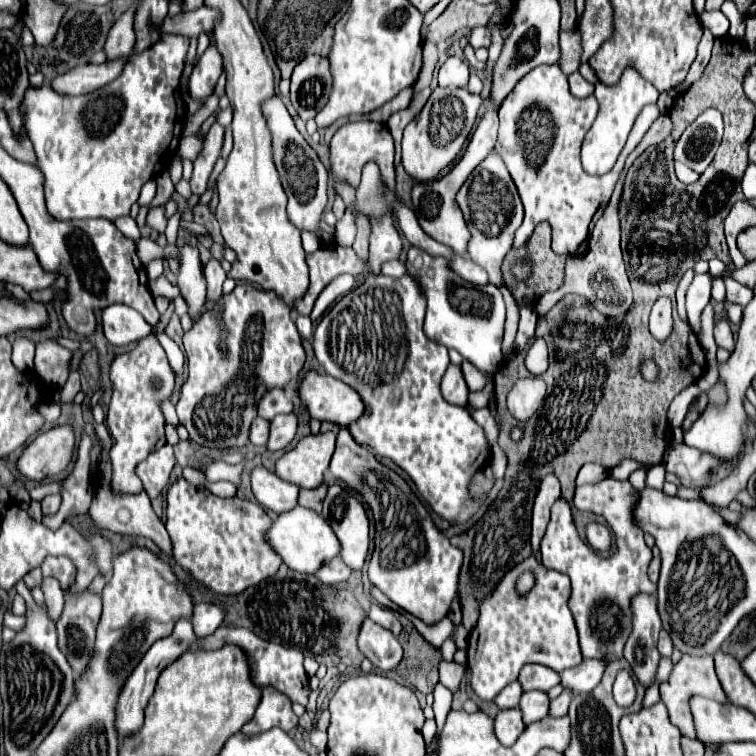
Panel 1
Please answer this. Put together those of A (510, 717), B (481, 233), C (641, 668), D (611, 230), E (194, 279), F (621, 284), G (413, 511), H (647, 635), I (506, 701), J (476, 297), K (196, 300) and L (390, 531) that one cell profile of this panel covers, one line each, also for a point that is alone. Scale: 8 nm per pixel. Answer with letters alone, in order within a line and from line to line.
A
B
C H
D F
E K
G L
I
J

